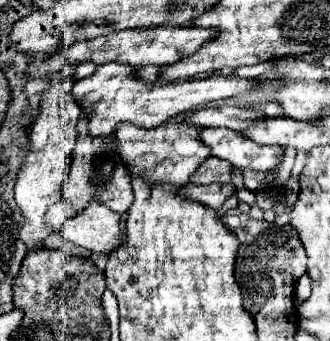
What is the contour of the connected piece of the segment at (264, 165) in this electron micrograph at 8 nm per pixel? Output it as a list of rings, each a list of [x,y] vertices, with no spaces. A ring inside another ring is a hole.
[[[205,127],[201,129],[201,141],[213,151],[215,157],[229,161],[233,167],[239,169],[255,169],[255,171],[271,171],[281,163],[283,149],[273,145],[257,145],[239,131],[227,127]]]

